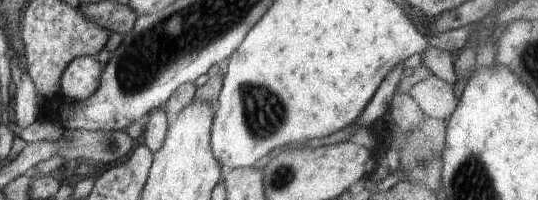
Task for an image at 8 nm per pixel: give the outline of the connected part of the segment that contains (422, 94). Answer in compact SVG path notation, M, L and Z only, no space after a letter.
M432 74L414 84L409 94L426 116L448 120L459 102L452 90L453 86Z

